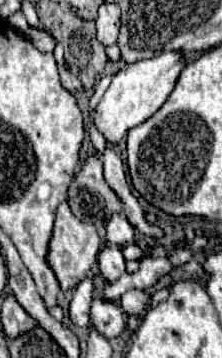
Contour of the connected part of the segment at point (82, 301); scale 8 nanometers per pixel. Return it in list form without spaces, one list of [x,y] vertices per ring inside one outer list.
[[[84,277],[78,287],[74,289],[72,301],[70,301],[70,321],[78,327],[90,325],[90,301],[92,301],[92,277]]]

